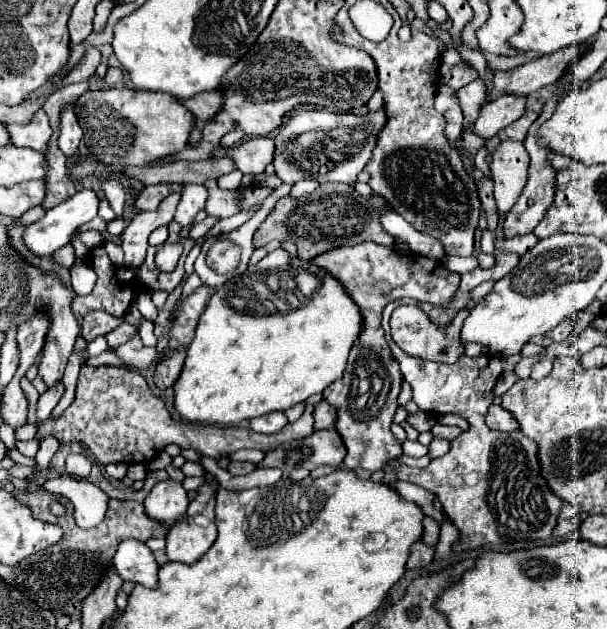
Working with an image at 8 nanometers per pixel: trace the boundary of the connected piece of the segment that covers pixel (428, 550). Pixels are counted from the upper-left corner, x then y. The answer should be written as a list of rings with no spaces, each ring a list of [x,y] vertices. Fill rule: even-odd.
[[[423,539],[415,541],[415,545],[411,547],[411,555],[409,555],[407,567],[409,567],[409,569],[415,569],[415,567],[425,567],[427,563],[431,563],[431,561],[433,561],[435,549],[437,549],[437,545],[427,545]]]

